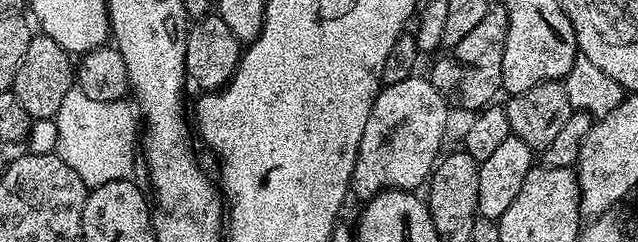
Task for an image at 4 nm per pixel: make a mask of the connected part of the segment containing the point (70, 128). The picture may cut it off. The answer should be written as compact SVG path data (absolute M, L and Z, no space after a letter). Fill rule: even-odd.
M73 85L62 99L62 108L58 108L55 117L58 124L58 144L55 153L60 155L78 176L82 176L84 185L91 188L110 184L110 180L122 180L129 177L138 155L138 114L127 101L103 102L90 100L86 92ZM72 112L130 112L128 114L72 114Z

